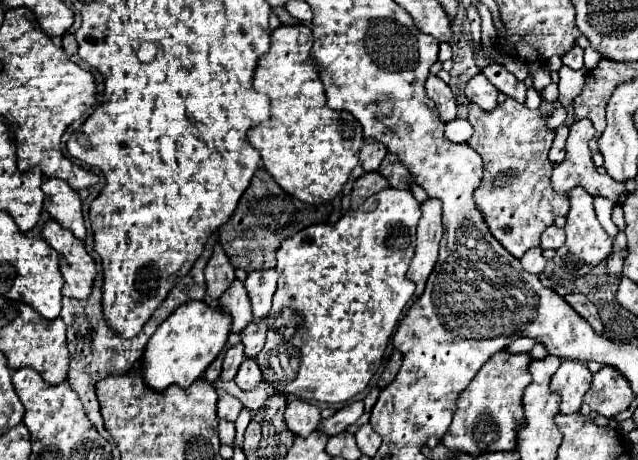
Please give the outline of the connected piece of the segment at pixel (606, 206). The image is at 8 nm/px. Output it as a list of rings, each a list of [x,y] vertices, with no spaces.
[[[595,197],[595,211],[597,211],[597,217],[599,217],[599,223],[605,227],[605,231],[609,233],[609,235],[617,235],[617,227],[615,227],[615,223],[611,221],[611,209],[613,209],[613,205],[615,205],[615,201],[611,201],[611,199],[605,199],[605,197]]]

